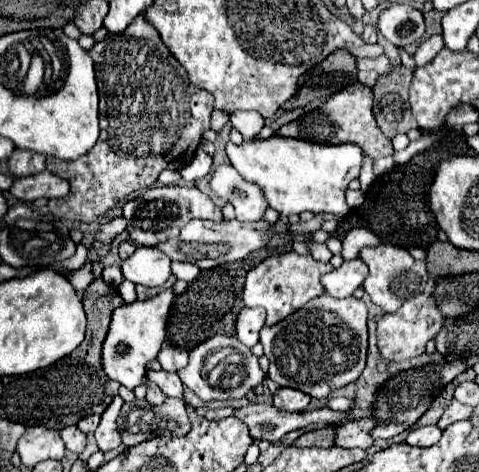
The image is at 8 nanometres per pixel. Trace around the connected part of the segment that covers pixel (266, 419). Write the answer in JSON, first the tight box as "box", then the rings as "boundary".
{"box":[234,403,350,441],"boundary":[[[248,403],[236,409],[234,417],[242,419],[250,427],[252,437],[266,439],[266,441],[280,441],[286,433],[308,427],[312,423],[340,425],[350,421],[350,415],[346,411],[334,411],[328,407],[304,411],[304,413],[286,413],[266,403]]]}

